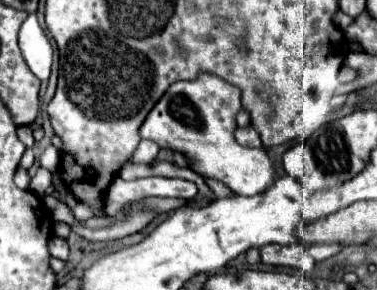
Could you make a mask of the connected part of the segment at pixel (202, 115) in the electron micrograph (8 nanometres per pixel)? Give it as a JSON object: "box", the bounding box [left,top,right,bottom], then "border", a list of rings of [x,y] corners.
{"box":[139,74,275,196],"border":[[[199,74],[197,80],[187,82],[175,82],[169,86],[169,90],[161,96],[161,100],[153,106],[153,110],[147,114],[145,122],[139,128],[139,136],[143,138],[175,138],[175,150],[181,154],[187,154],[187,158],[193,160],[193,170],[201,176],[211,176],[221,180],[231,192],[243,194],[243,196],[255,196],[265,192],[275,182],[275,162],[267,148],[245,148],[235,142],[233,132],[237,128],[237,112],[241,110],[241,96],[239,90],[227,82],[223,82],[217,76],[211,74]]]}

